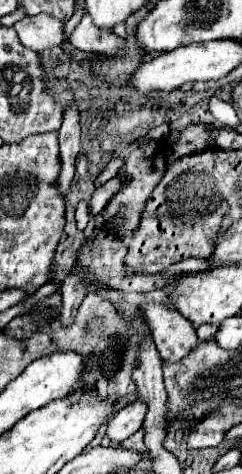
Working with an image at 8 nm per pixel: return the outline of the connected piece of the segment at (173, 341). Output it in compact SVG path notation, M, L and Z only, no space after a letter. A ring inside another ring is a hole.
M144 302L140 304L140 312L144 314L154 334L154 344L162 360L176 362L196 346L196 330L182 314L178 314L170 306L158 302Z

